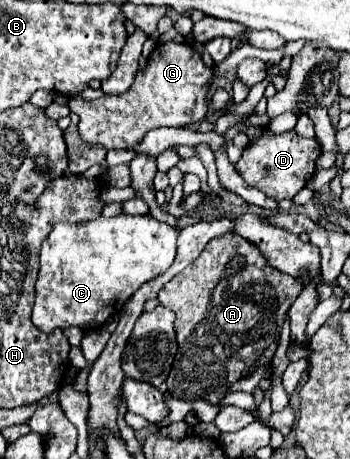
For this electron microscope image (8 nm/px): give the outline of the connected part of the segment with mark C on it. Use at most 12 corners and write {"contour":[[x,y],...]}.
{"contour":[[153,216],[57,220],[31,322],[101,328],[175,260]]}

